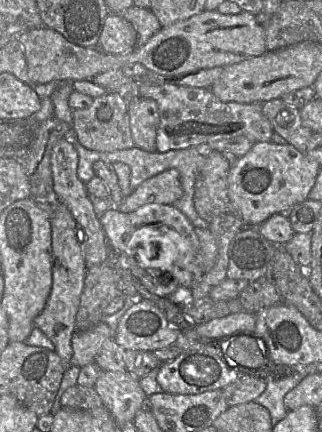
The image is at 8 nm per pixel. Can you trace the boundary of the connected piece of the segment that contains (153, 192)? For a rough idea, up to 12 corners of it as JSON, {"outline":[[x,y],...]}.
{"outline":[[168,169],[124,197],[127,213],[148,204],[173,204],[182,196],[179,171]]}

